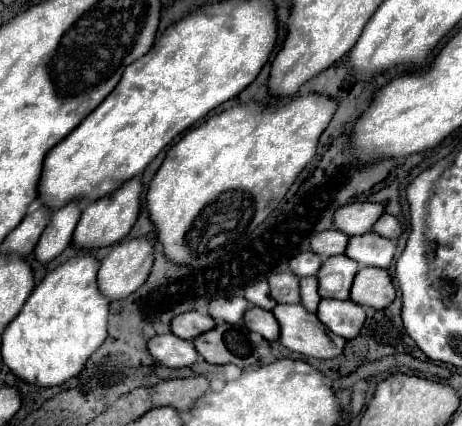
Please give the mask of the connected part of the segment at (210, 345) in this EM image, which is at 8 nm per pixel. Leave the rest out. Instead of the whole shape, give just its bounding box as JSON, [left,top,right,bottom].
[194,324,258,368]

